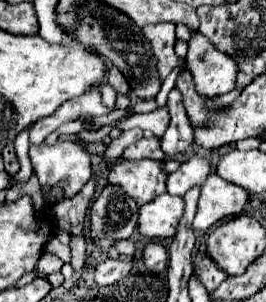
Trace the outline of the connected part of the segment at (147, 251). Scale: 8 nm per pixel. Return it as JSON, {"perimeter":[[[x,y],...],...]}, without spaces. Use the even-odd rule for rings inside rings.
{"perimeter":[[[150,242],[142,248],[142,262],[150,272],[164,272],[168,264],[168,250],[160,242]]]}

